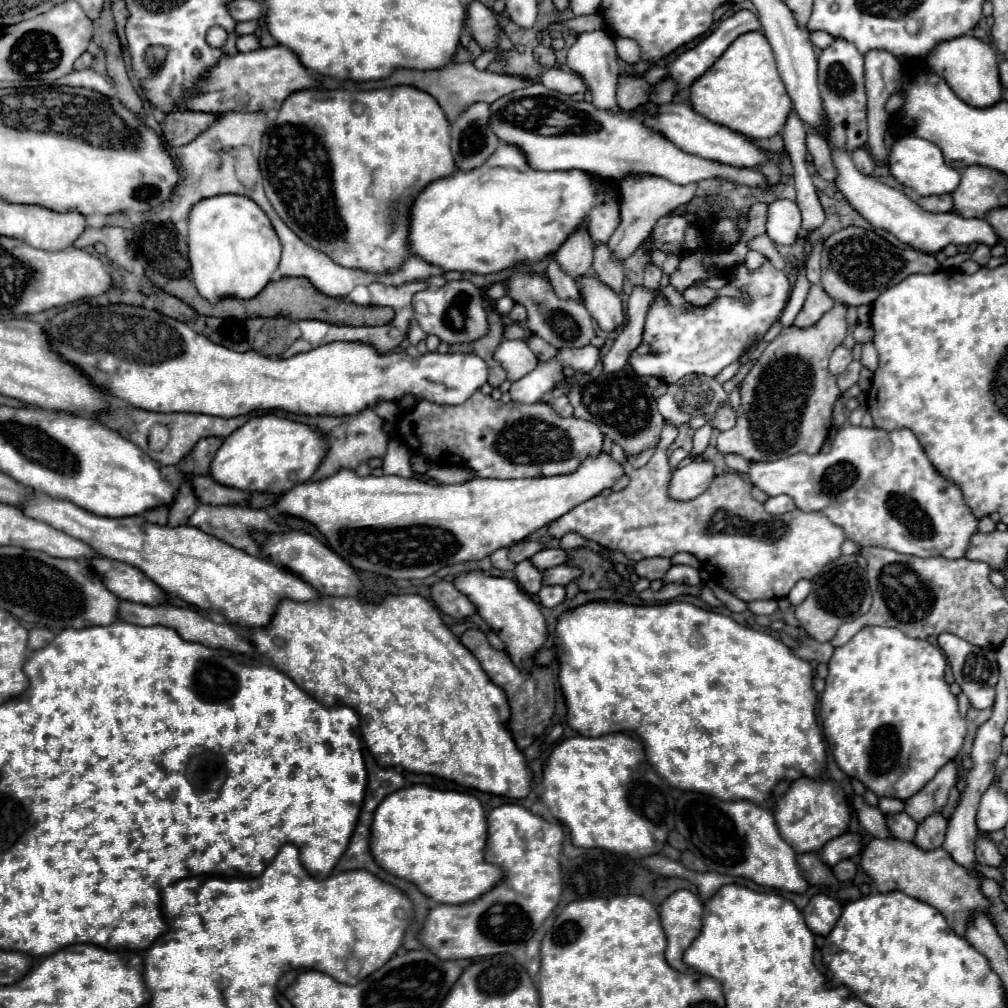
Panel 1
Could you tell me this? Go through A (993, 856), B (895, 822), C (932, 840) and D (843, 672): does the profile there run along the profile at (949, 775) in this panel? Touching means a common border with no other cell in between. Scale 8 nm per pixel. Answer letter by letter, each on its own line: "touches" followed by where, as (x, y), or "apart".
A: apart
B: touches (910, 816)
C: touches (930, 815)
D: touches (930, 779)

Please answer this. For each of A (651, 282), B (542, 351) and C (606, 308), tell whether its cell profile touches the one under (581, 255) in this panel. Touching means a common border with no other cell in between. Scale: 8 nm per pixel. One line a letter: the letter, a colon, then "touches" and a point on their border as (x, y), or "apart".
A: apart
B: apart
C: touches (583, 274)

